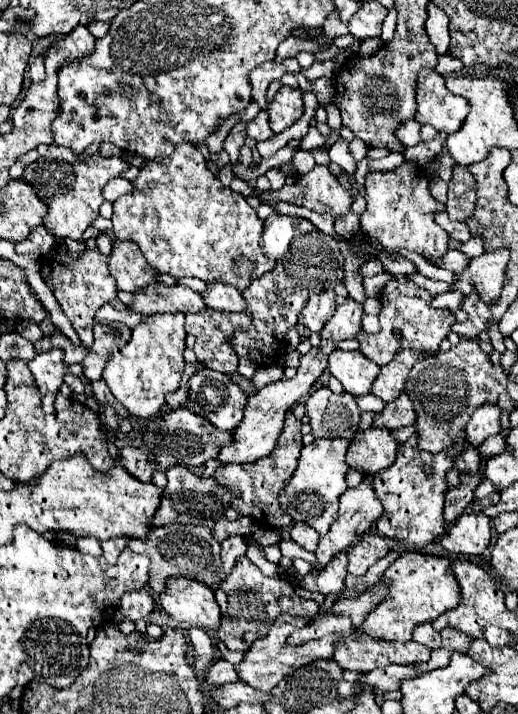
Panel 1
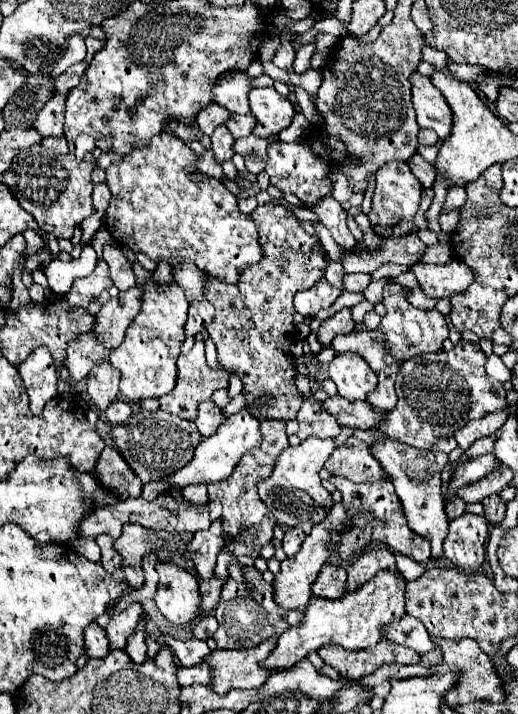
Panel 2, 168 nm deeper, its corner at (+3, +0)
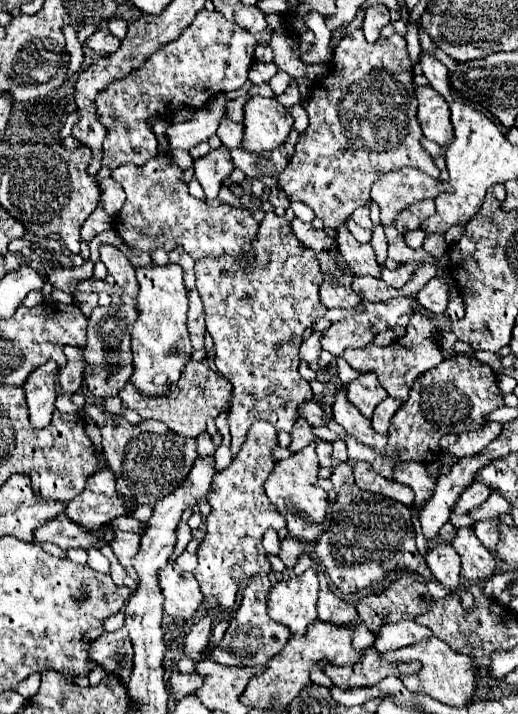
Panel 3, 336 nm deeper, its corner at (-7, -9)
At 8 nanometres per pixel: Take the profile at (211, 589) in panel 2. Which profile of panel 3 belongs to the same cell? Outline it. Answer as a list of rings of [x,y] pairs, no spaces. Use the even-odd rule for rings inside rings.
[[[205,612],[205,616],[201,620],[197,620],[195,626],[191,626],[189,634],[185,636],[183,640],[183,646],[185,646],[185,654],[193,660],[199,660],[201,652],[207,648],[207,640],[209,640],[209,634],[211,634],[211,628],[213,628],[213,616],[211,612]]]

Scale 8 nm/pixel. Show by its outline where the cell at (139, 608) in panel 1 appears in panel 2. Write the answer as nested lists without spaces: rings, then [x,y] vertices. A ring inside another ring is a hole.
[[[133,603],[123,613],[111,617],[107,627],[103,629],[109,639],[109,649],[123,649],[127,645],[127,637],[133,635],[137,621],[141,617],[141,611],[143,607],[139,603]]]

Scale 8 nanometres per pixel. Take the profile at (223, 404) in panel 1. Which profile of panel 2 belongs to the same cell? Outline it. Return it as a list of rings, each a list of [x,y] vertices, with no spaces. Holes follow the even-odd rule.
[[[205,401],[199,405],[199,417],[195,419],[195,425],[199,429],[199,433],[203,437],[209,437],[217,431],[217,427],[223,423],[223,415],[221,415],[221,409],[217,409],[213,405],[213,401]]]

